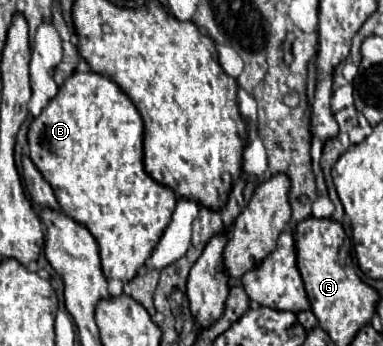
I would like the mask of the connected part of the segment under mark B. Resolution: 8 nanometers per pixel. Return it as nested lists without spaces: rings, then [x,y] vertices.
[[[76,71],[72,77],[68,77],[58,89],[58,95],[28,127],[30,159],[52,185],[60,209],[74,221],[82,223],[96,239],[104,277],[120,279],[124,283],[128,283],[146,263],[164,229],[168,227],[176,207],[174,191],[156,183],[144,169],[142,133],[142,117],[130,97],[114,81],[92,71]]]

